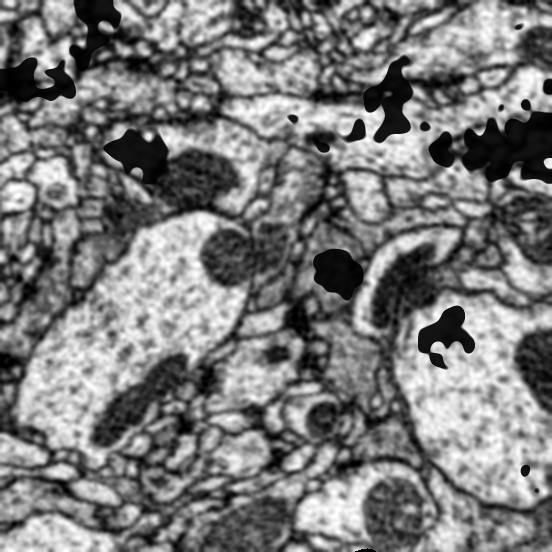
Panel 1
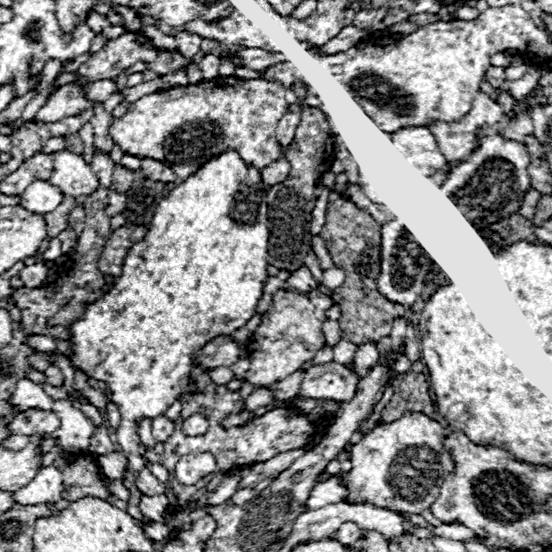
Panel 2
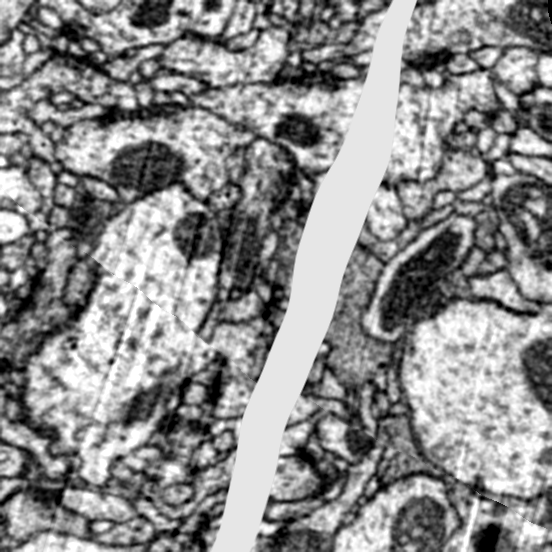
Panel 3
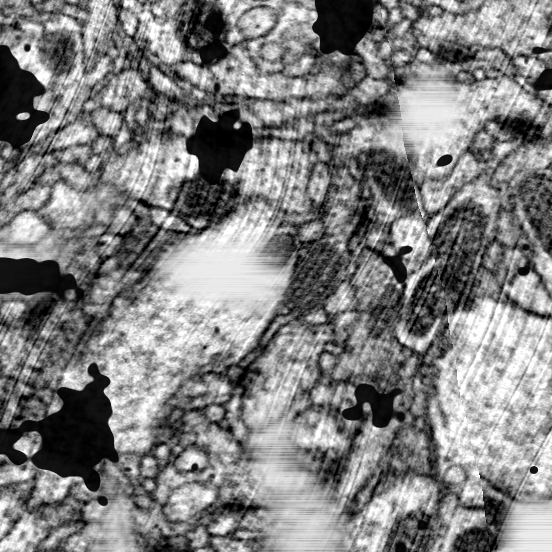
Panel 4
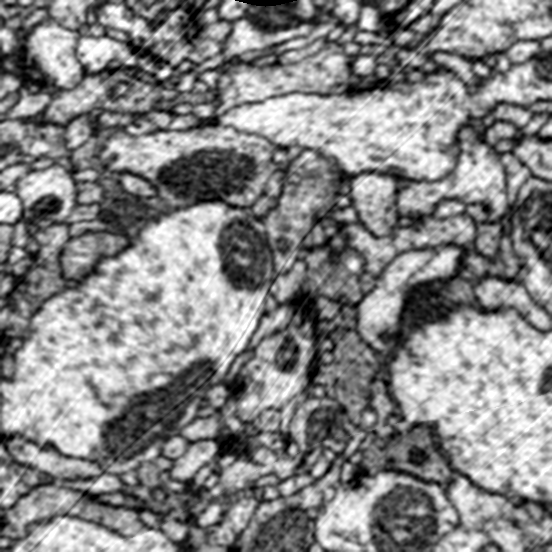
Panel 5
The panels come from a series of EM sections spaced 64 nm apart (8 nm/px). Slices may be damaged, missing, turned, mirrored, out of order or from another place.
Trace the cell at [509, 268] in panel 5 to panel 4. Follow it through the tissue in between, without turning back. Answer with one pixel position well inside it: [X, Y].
[514, 260]

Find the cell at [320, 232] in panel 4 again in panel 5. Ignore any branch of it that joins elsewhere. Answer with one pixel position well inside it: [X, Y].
[266, 204]

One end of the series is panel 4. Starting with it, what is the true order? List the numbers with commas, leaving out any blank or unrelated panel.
4, 2, 3, 1, 5

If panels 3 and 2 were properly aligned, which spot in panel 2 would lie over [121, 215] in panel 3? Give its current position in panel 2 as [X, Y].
[176, 195]

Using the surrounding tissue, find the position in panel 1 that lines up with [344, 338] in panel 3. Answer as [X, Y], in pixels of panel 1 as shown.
[334, 336]

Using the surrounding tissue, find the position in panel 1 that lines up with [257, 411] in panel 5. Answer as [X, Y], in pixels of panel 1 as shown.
[234, 405]

